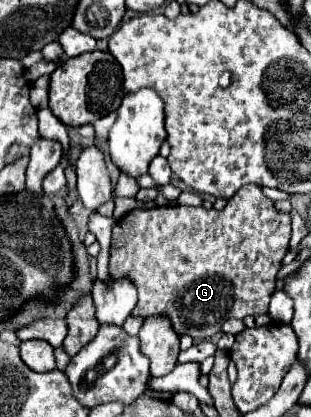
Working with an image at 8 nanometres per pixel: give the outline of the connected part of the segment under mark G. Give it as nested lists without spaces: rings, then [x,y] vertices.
[[[244,186],[240,188],[226,204],[224,210],[206,210],[202,206],[198,206],[196,210],[192,206],[160,206],[160,208],[152,208],[152,210],[132,210],[128,212],[122,220],[116,222],[114,230],[112,230],[112,248],[110,248],[110,274],[114,278],[120,278],[120,276],[130,276],[134,282],[136,282],[136,288],[138,288],[138,304],[136,308],[132,310],[134,316],[152,316],[152,314],[166,314],[172,324],[174,324],[174,330],[178,334],[188,334],[192,338],[212,338],[214,334],[220,332],[222,324],[230,318],[244,318],[244,316],[250,316],[250,314],[266,314],[268,310],[268,302],[270,302],[270,296],[276,288],[276,274],[280,270],[280,262],[284,258],[284,254],[288,252],[288,240],[290,240],[290,216],[288,214],[280,214],[274,210],[274,202],[268,200],[260,186]]]

